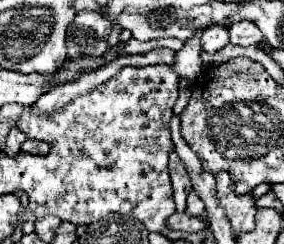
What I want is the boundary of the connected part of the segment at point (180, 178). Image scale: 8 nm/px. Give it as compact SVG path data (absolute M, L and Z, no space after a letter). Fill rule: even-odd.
M172 150L170 152L170 176L172 176L172 186L174 186L174 200L176 200L176 212L184 212L186 210L186 196L192 190L190 184L190 176L186 174L186 168L182 164L182 160L178 158L178 154Z

